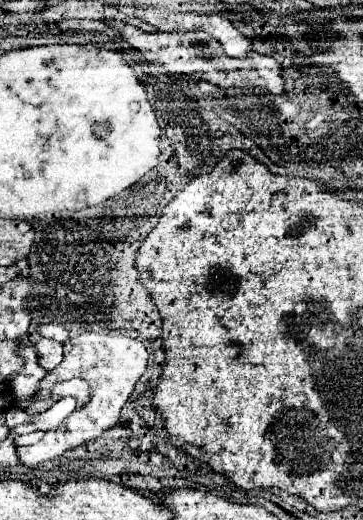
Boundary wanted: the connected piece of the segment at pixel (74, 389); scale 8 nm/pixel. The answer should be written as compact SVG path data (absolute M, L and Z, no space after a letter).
M75 378L75 380L67 380L67 382L59 382L55 388L53 388L53 398L59 400L63 396L73 396L77 398L77 408L81 408L87 398L89 398L89 386L87 382Z

